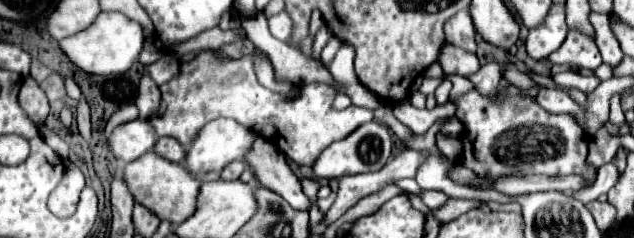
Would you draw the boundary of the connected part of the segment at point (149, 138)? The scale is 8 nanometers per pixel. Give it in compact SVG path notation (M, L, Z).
M131 120L121 126L117 126L111 134L111 152L121 162L133 162L141 158L145 152L153 150L157 144L157 134L151 124Z

